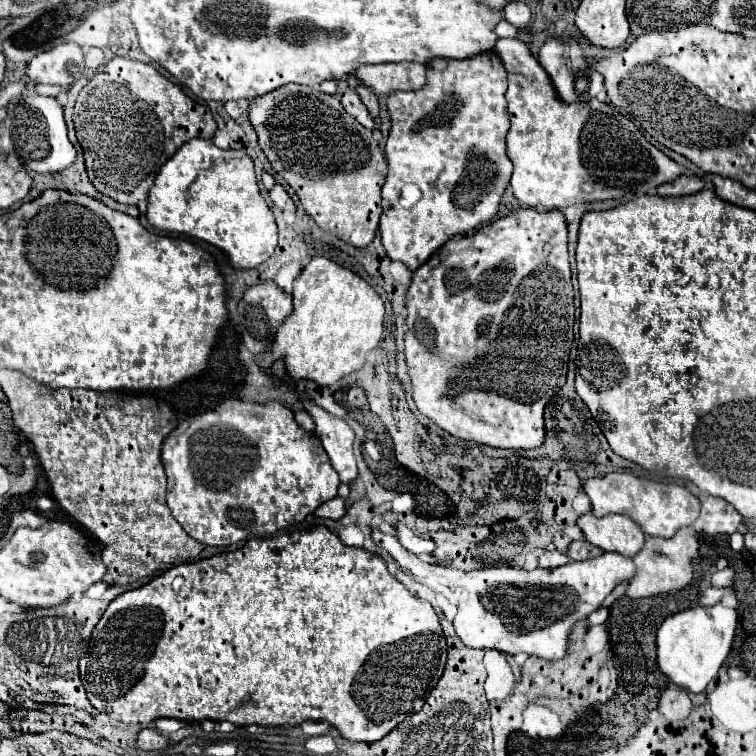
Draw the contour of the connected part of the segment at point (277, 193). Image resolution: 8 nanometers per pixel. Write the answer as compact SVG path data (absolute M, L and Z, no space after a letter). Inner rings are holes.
M274 184L274 188L270 190L270 198L272 202L280 208L280 210L294 210L294 200L290 198L290 194L286 192L286 188L282 188L280 184Z

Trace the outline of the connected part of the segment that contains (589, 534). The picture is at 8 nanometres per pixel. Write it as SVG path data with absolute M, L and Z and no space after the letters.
M588 512L578 518L578 528L584 532L584 540L604 552L618 552L632 558L644 546L644 532L640 526L622 514L596 518Z

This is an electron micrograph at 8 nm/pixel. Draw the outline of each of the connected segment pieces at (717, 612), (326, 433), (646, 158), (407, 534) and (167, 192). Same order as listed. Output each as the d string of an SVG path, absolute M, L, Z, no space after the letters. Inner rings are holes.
M722 604L714 606L696 606L668 616L656 632L656 652L662 660L662 674L678 684L688 688L694 694L706 690L708 682L716 678L720 666L724 664L736 634L738 614L734 608Z
M300 394L300 400L316 422L314 432L322 440L322 446L324 446L328 458L330 458L332 468L338 472L338 476L344 484L352 484L358 476L356 460L354 460L354 454L352 454L354 430L344 420L332 416L330 412L316 406L314 402L306 400L304 394Z
M518 38L498 40L494 52L508 72L506 100L512 126L506 136L506 154L514 164L510 186L518 202L530 208L542 204L544 208L564 210L576 202L646 194L650 188L672 182L678 176L692 176L690 170L652 146L618 108L596 98L588 104L560 102L548 74ZM584 184L592 186L592 190L586 192Z
M398 524L398 528L396 528L396 536L398 536L400 544L402 544L406 550L416 552L416 554L424 552L424 540L418 538L418 536L416 536L410 528L406 528L404 524Z
M200 138L186 142L162 166L148 194L146 218L158 230L186 234L220 248L234 268L266 262L278 244L278 226L258 190L252 158L242 150L220 150Z

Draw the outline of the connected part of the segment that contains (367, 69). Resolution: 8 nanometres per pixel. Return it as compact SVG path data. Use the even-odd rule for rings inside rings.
M416 62L368 64L368 66L360 66L354 74L372 92L384 96L396 90L420 90L426 82L426 66Z

